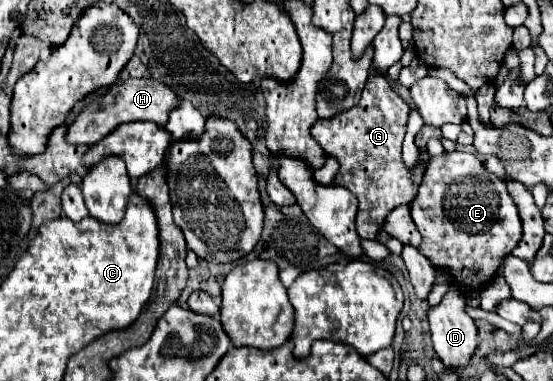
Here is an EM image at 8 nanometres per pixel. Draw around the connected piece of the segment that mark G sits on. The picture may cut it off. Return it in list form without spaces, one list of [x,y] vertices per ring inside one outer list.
[[[374,75],[368,79],[354,109],[330,121],[316,121],[312,127],[314,141],[318,141],[324,153],[334,157],[340,165],[332,185],[348,189],[358,199],[358,235],[362,239],[376,239],[386,215],[398,205],[408,205],[418,193],[418,185],[412,179],[412,167],[402,159],[406,119],[406,101],[390,87],[386,77]]]

